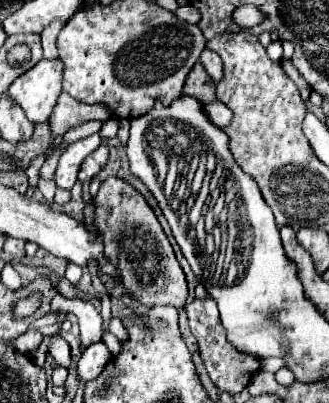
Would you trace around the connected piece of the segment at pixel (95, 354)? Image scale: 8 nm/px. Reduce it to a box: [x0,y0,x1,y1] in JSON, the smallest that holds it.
[78,341,112,381]

